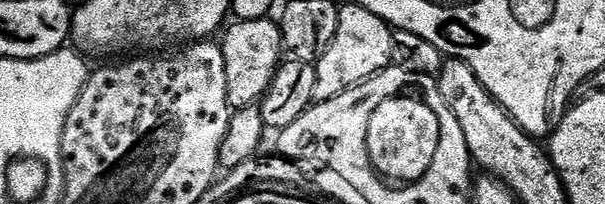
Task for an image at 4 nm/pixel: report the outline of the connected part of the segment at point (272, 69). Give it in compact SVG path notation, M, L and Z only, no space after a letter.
M270 17L243 22L235 20L226 27L226 30L227 35L221 38L221 45L225 56L227 102L232 111L243 110L247 106L256 105L264 92L271 87L273 76L279 71L281 59L285 54L283 34L279 30L278 21Z

